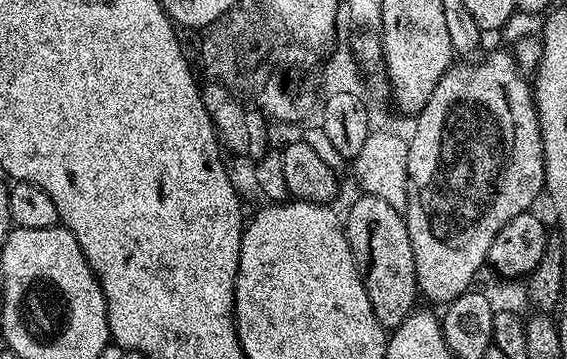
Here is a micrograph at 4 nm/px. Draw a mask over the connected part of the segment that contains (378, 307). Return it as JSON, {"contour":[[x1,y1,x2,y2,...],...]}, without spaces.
{"contour":[[360,194,360,199,345,211,347,240,363,279,365,293,369,293,369,305,373,305,373,317,383,327,400,327,416,310,415,299,420,298,419,282,413,261,413,245,409,245,409,229,404,212,381,201,381,197]]}

